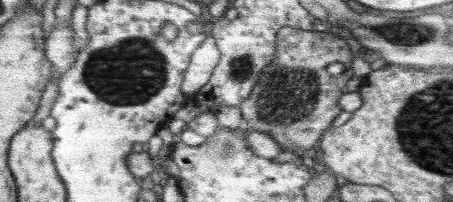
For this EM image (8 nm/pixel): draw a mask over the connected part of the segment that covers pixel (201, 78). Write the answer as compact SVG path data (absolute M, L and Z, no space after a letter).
M208 34L208 37L192 52L190 64L184 73L181 91L188 99L206 85L219 59L220 50L214 37Z

